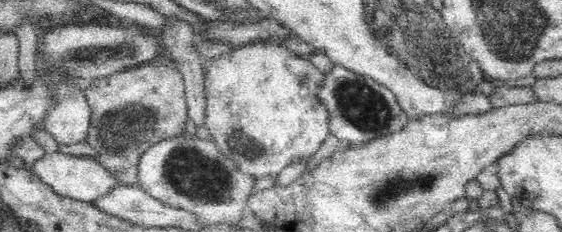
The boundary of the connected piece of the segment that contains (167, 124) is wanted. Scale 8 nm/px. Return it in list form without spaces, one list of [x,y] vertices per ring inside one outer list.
[[[160,53],[149,61],[140,63],[128,70],[118,71],[107,77],[96,79],[84,89],[92,114],[86,143],[98,151],[94,159],[109,172],[114,173],[116,181],[122,185],[138,185],[140,156],[162,140],[176,138],[190,129],[187,114],[186,93],[182,73],[170,54]]]

